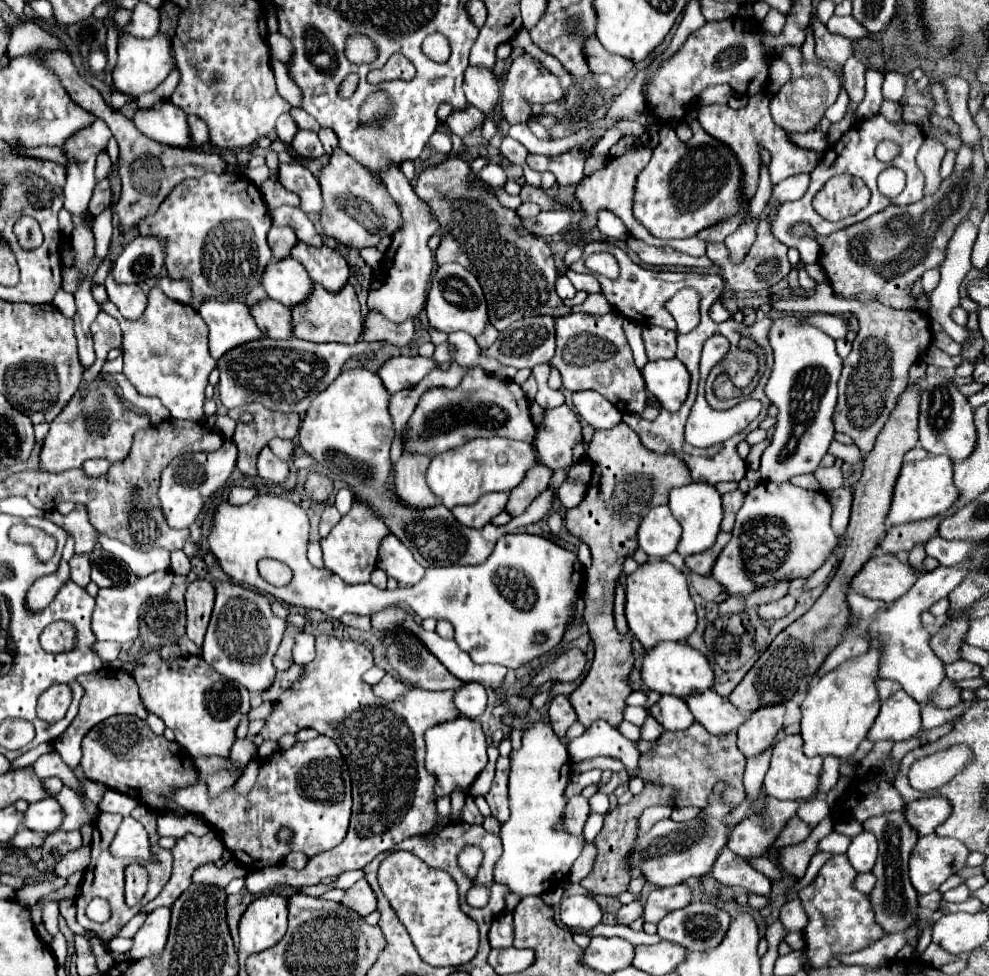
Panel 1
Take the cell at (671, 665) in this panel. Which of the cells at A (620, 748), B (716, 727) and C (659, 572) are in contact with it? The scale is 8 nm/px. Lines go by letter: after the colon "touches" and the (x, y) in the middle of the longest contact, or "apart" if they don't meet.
A: apart
B: touches (698, 694)
C: touches (666, 640)

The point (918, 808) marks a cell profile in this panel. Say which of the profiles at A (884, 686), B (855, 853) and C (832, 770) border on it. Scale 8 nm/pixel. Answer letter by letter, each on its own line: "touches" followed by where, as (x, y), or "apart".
A: apart
B: apart
C: apart

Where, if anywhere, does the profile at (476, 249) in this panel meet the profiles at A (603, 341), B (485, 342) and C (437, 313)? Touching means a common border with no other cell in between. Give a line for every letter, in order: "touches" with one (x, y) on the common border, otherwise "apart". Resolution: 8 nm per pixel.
A: touches (563, 315)
B: touches (494, 326)
C: touches (475, 278)

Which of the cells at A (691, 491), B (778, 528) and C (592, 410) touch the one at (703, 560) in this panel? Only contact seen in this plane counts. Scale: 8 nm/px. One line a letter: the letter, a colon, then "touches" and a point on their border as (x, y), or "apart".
A: touches (706, 548)
B: touches (719, 554)
C: apart

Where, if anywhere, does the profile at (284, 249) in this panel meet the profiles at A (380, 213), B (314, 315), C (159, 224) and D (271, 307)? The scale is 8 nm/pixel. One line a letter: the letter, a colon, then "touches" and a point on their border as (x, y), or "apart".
A: apart
B: apart
C: touches (268, 244)
D: apart

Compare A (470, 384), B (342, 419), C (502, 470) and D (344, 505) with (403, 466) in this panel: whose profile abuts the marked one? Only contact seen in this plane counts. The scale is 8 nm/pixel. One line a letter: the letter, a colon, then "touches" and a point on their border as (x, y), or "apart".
A: touches (420, 452)
B: touches (411, 505)
C: touches (427, 483)
D: apart

